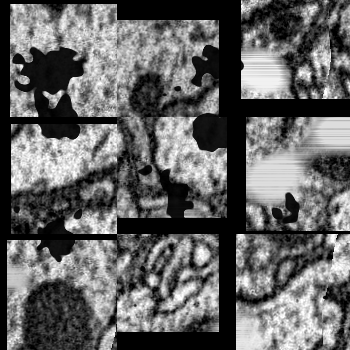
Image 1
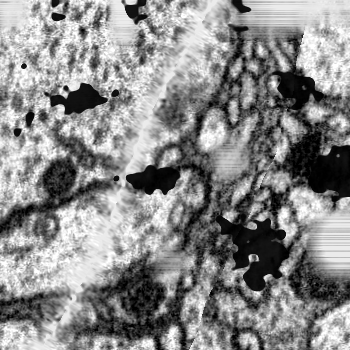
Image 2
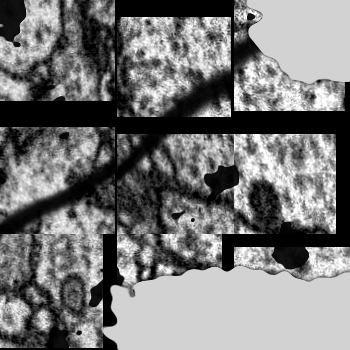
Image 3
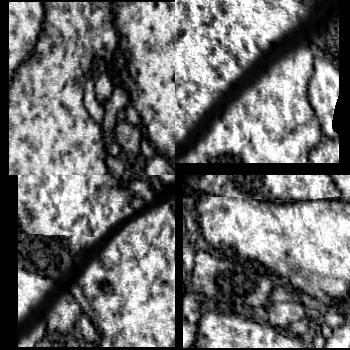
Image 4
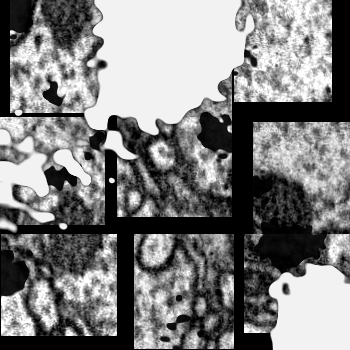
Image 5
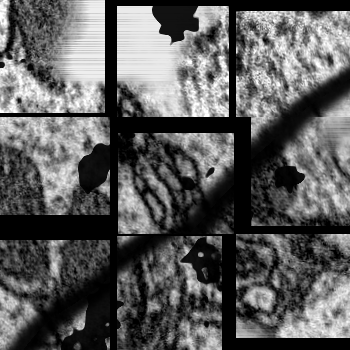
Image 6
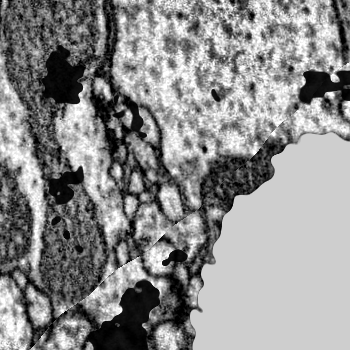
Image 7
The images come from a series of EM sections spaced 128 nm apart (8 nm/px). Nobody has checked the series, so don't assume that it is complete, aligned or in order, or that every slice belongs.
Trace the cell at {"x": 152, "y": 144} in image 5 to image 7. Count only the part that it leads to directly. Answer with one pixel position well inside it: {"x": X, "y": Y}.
{"x": 170, "y": 198}

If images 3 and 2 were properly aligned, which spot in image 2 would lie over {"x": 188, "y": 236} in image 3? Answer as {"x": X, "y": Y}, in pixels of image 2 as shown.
{"x": 139, "y": 243}

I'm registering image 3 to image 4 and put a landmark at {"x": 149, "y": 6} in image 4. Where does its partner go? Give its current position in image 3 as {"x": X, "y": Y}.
{"x": 155, "y": 26}

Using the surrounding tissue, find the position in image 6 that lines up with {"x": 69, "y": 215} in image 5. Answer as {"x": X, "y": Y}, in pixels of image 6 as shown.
{"x": 93, "y": 249}

